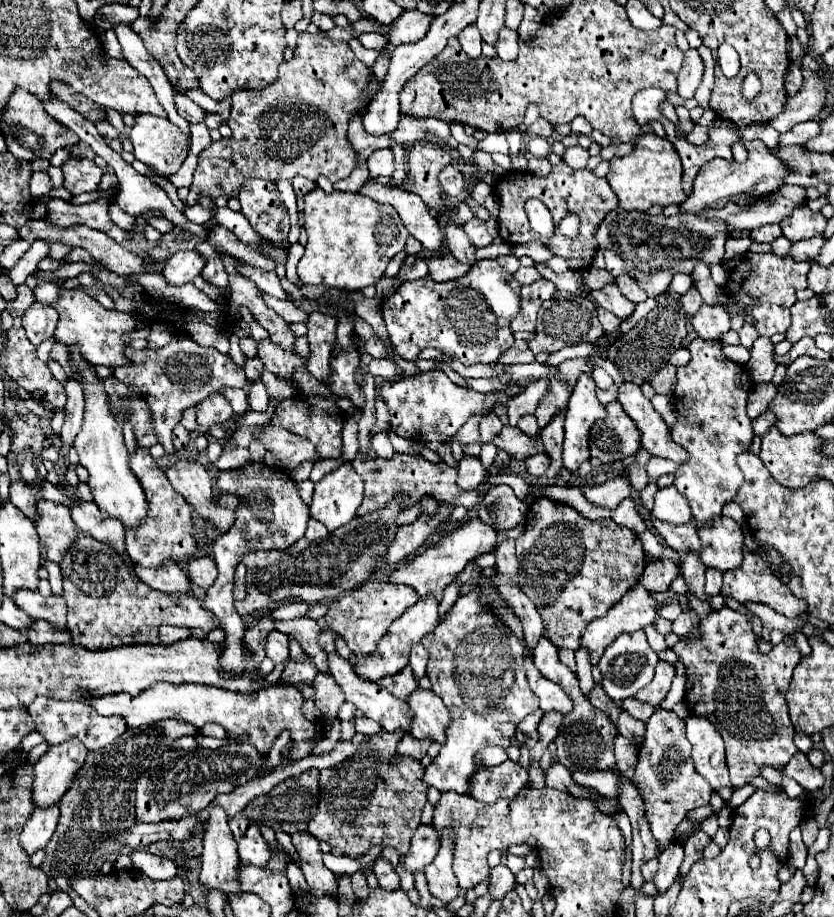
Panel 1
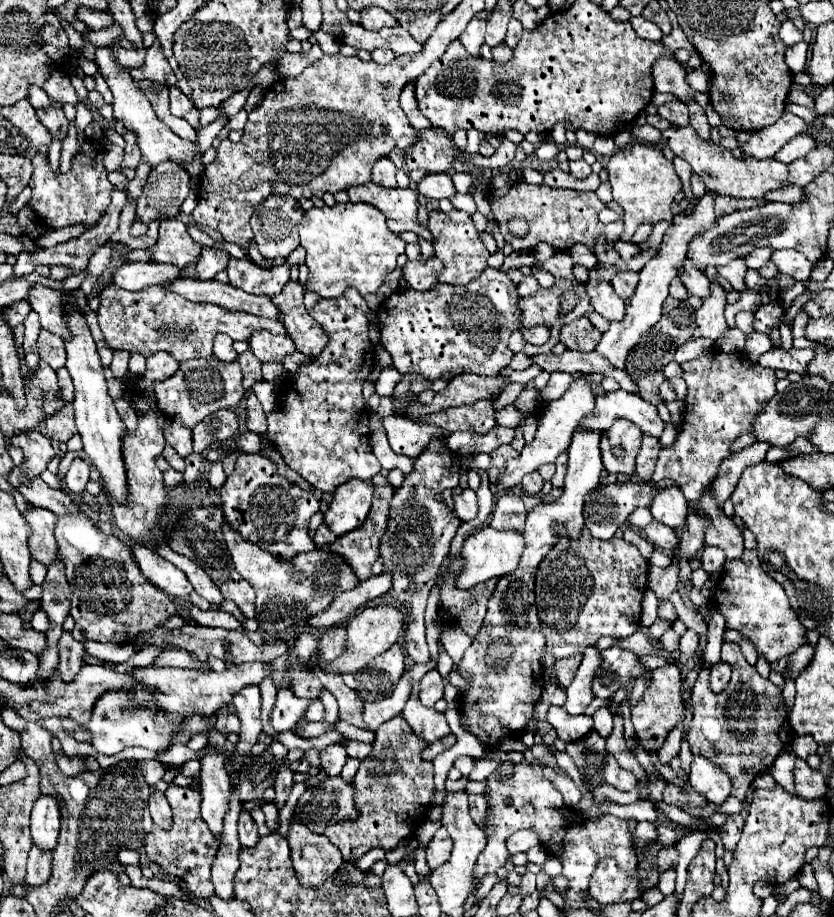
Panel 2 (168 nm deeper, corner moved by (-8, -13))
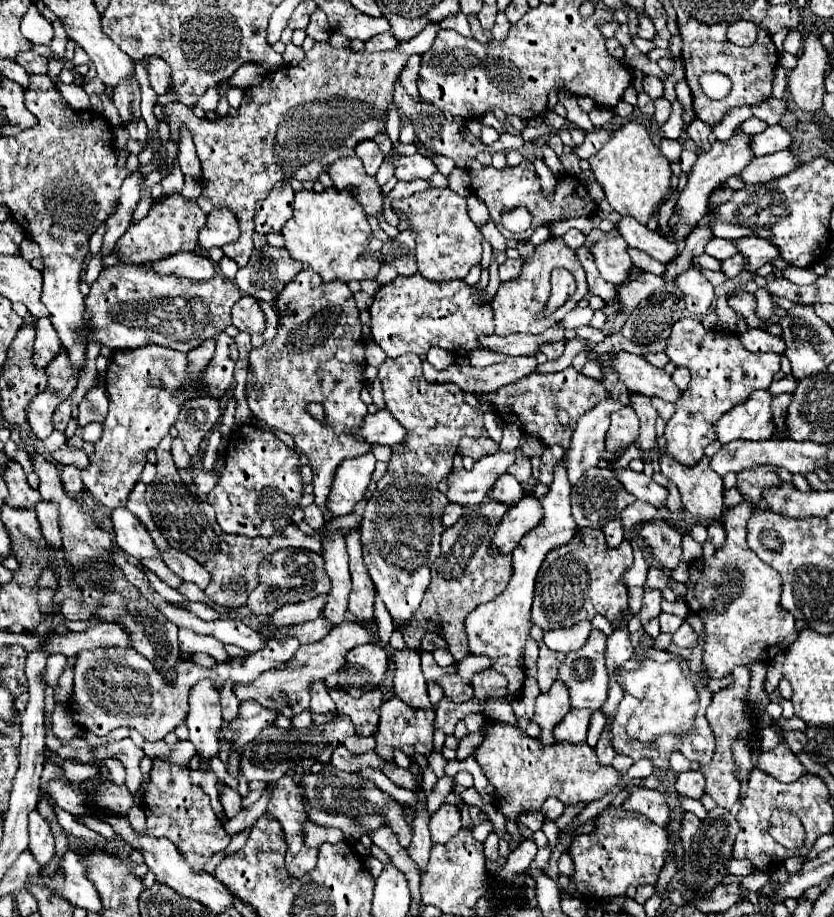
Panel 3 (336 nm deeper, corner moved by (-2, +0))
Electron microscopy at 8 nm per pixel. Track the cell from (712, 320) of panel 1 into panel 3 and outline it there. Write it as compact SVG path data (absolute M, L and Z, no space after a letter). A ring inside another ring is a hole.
M690 267L688 271L680 273L676 277L676 283L678 287L682 289L684 293L684 299L686 299L686 309L692 313L692 315L706 315L708 309L712 307L716 295L714 295L714 287L712 283L694 267Z

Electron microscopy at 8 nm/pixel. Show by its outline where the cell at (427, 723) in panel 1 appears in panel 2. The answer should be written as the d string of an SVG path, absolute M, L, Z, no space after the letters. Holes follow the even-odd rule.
M418 682L412 684L410 698L402 710L402 718L412 726L416 736L420 736L426 742L434 742L434 740L440 740L442 736L450 734L450 726L448 726L444 714L438 712L436 708L422 706L420 700L416 698L416 694L418 694Z

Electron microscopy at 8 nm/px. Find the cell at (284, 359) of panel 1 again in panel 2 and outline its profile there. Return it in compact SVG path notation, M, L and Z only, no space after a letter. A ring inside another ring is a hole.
M260 330L252 334L252 340L248 342L252 352L256 354L256 358L260 362L268 362L268 360L284 360L284 354L294 352L294 344L288 336L282 334L272 334L268 330Z

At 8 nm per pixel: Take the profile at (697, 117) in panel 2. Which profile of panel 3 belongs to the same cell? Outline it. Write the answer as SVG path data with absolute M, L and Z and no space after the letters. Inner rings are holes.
M694 117L694 121L688 125L686 131L688 131L688 135L690 135L704 151L710 149L710 143L708 143L708 135L710 135L710 131L712 131L710 125L706 125L706 123L702 123L700 119Z

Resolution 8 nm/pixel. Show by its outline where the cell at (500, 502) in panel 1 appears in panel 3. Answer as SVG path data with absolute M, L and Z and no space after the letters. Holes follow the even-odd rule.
M506 473L502 477L498 477L498 481L492 487L492 499L506 503L506 505L516 505L520 499L524 497L524 489L522 485L516 481L514 475Z

